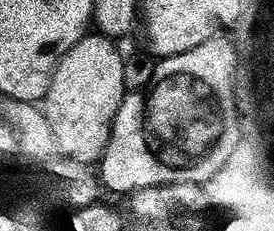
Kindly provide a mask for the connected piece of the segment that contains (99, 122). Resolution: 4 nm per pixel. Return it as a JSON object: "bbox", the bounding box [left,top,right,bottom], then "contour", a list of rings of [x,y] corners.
{"bbox":[43,32,126,163],"contour":[[[100,32],[86,33],[70,50],[60,55],[57,59],[57,67],[53,70],[53,79],[49,85],[49,91],[43,99],[45,115],[51,120],[51,128],[59,139],[59,144],[67,152],[74,163],[96,163],[105,153],[109,136],[113,132],[113,121],[117,115],[117,109],[125,99],[126,88],[123,80],[123,64],[125,58],[117,51],[118,43],[114,39],[105,37]]]}

